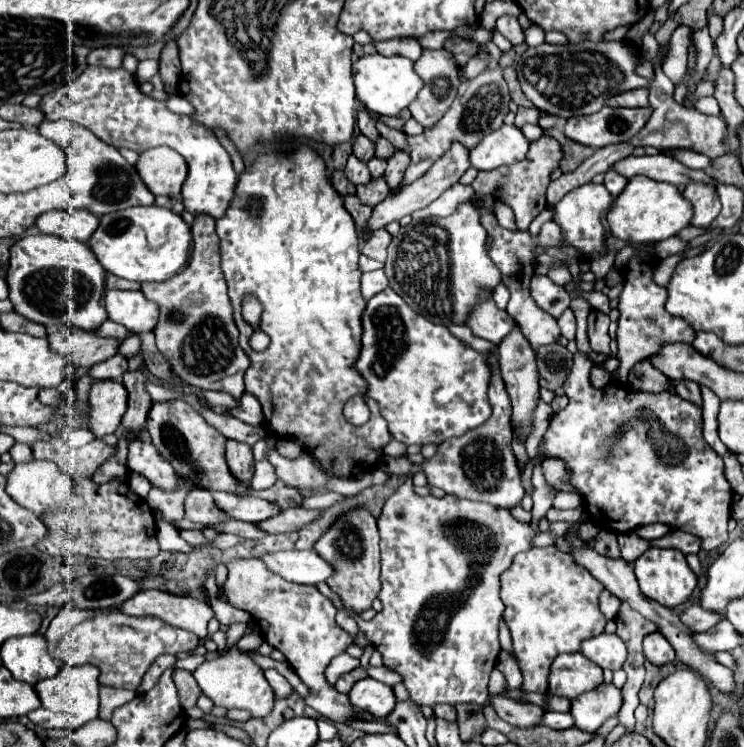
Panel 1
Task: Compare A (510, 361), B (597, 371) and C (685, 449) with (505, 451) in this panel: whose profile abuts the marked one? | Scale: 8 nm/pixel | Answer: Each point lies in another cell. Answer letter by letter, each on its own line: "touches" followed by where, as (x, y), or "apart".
A: touches (506, 390)
B: apart
C: apart

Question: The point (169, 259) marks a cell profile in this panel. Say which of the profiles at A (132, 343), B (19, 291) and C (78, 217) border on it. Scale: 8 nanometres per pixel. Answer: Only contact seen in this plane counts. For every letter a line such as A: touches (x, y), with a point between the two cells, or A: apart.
A: apart
B: touches (97, 258)
C: touches (95, 231)

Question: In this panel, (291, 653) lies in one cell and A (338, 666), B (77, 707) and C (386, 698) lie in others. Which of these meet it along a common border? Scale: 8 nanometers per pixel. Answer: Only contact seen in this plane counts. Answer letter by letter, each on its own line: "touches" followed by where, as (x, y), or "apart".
A: touches (327, 666)
B: apart
C: touches (350, 701)

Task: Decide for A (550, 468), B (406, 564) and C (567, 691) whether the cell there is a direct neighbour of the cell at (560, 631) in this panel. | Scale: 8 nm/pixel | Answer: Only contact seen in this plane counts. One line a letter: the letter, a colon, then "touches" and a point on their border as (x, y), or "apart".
A: apart
B: touches (500, 581)
C: touches (551, 664)

